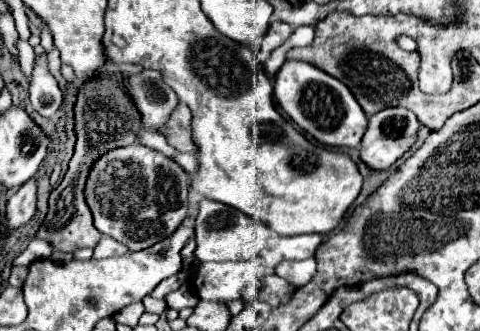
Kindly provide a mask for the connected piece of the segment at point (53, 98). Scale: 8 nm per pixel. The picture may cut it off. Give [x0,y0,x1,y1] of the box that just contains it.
[30,53,62,117]

